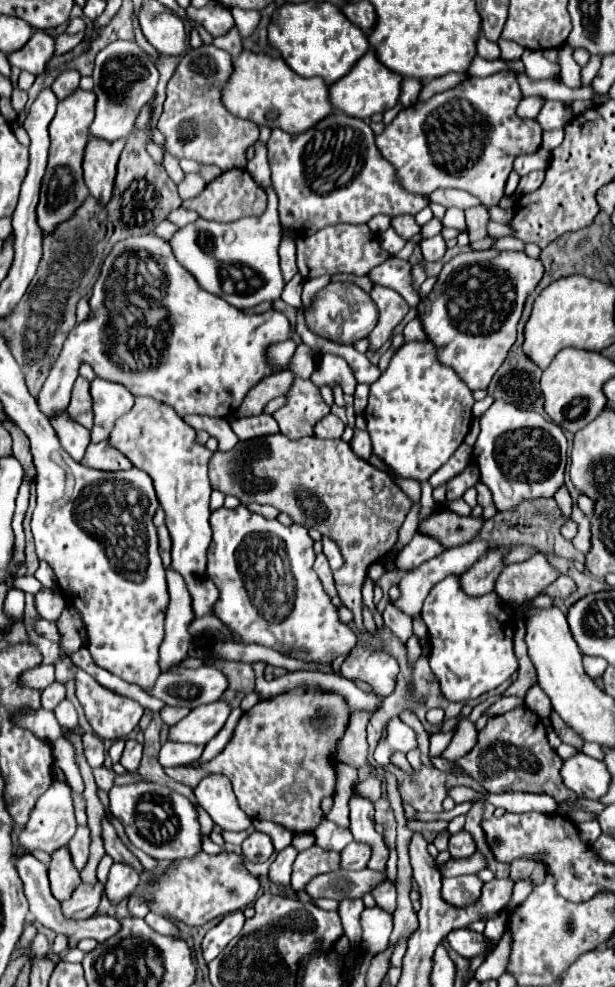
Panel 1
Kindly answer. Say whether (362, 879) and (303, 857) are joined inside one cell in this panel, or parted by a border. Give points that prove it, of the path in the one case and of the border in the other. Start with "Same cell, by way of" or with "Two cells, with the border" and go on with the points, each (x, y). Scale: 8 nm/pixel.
Two cells, with the border (305, 890), (306, 886), (315, 877), (321, 876), (325, 873), (335, 872), (341, 869)

